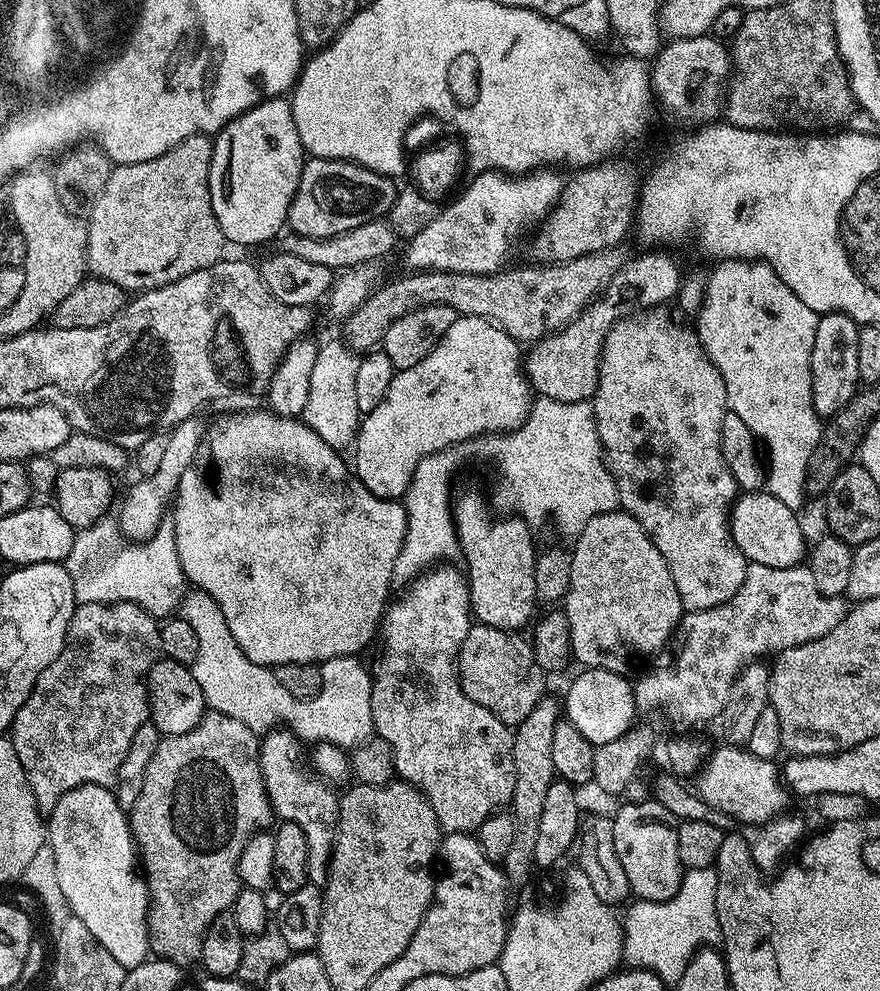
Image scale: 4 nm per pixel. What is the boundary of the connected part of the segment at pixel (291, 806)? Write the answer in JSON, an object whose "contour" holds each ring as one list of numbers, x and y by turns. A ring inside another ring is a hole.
{"contour":[[280,726,271,732,263,733,260,742,260,769,264,775,266,794,272,803,273,813,283,822,296,822,306,838,308,847,308,883,322,886,328,880,328,867,332,861,332,851,336,845,336,823,340,817,340,802,337,793,332,793,333,785,317,776,315,771,309,770,300,761,300,747,302,741,295,732]]}

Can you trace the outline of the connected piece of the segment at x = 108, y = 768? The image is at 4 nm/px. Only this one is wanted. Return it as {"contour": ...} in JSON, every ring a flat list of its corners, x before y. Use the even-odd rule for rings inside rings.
{"contour":[[118,602,77,607,58,658,42,670,30,698,22,702,22,710,18,710,10,729,14,754,18,754,22,770,26,770,26,782,30,790,34,790,41,813,51,814,58,798,71,788,83,784,97,784,103,788,115,785,134,733,138,726,149,723,148,672,160,655,160,624,157,617,142,610,142,606]]}

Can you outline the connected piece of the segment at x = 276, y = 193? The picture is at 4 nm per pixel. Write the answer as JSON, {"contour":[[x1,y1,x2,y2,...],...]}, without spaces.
{"contour":[[269,98,258,106,246,110,238,118,234,118,226,127,215,133,212,141,212,157,210,158,210,206,214,210,214,218,218,218,218,226,222,230,225,241,232,244,264,244,272,240,276,235,279,237,285,231,288,222,288,211,292,205,294,194,298,190,300,175,306,163,306,153,302,142,298,138,298,126,294,126,294,114,291,103,284,98]]}

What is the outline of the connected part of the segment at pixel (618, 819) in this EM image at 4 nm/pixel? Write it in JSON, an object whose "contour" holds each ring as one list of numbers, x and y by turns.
{"contour":[[645,798,635,802,624,802,612,816,614,822,614,850,618,854,618,862,622,862,622,870,626,873,626,882,630,882,632,896,636,900,650,902,666,902,678,894,678,886,682,886,685,874,683,862,678,858,677,819,672,816,666,806,659,804,655,798]]}

